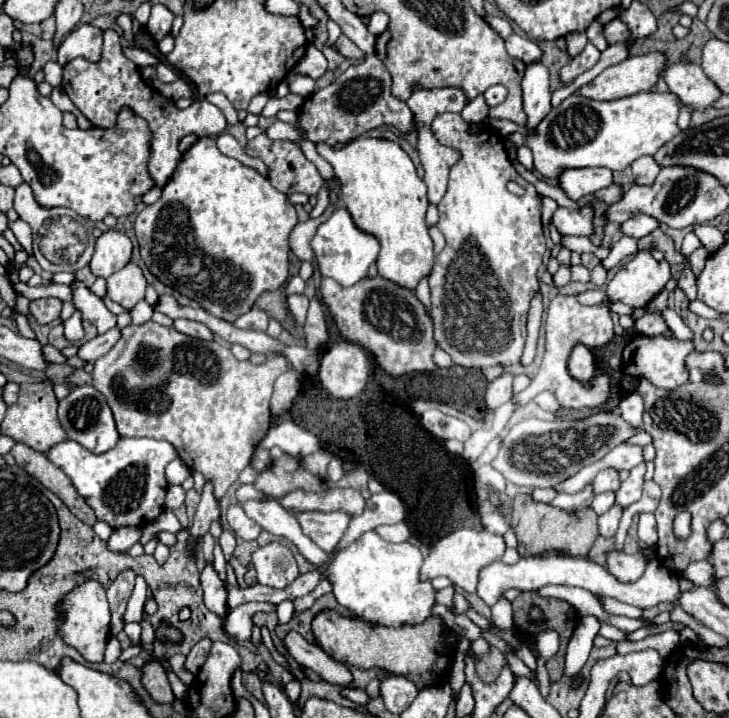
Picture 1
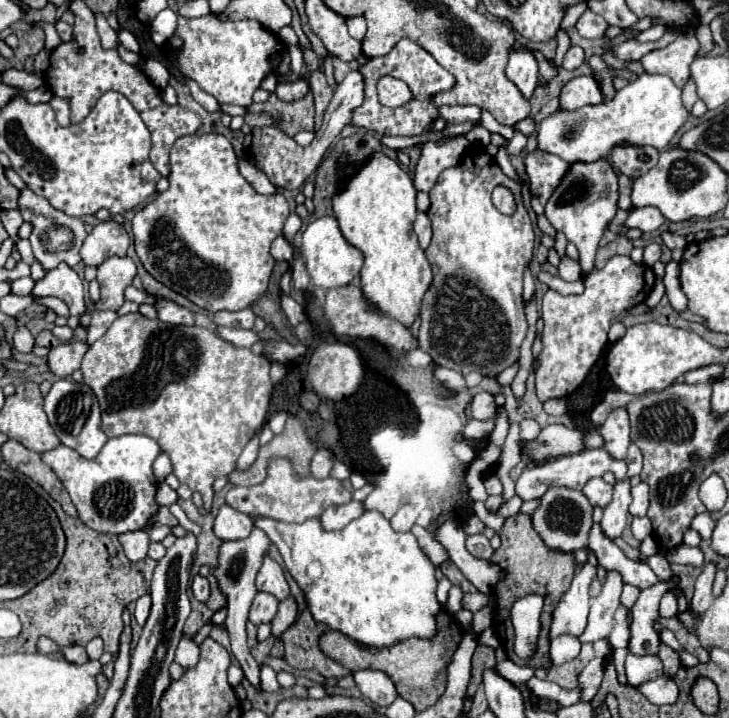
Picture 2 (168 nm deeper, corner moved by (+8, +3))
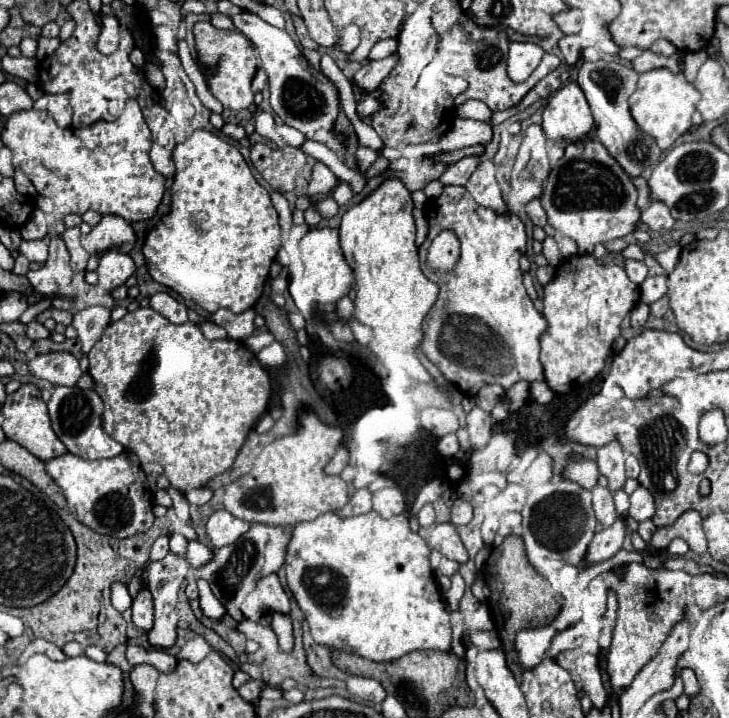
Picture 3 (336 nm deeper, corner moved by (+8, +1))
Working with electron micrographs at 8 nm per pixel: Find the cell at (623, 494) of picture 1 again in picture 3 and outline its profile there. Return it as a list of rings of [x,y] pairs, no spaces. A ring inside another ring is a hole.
[[[618,515],[618,519],[610,527],[594,535],[592,545],[588,549],[588,561],[598,563],[598,561],[614,557],[622,549],[624,533],[626,533],[626,521],[624,521],[624,515]]]

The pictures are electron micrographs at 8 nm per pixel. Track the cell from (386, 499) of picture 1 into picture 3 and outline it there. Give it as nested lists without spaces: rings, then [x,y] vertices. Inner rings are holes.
[[[386,487],[386,489],[380,489],[372,495],[372,509],[382,515],[384,519],[392,517],[392,515],[400,515],[406,511],[406,503],[404,503],[404,497],[402,493],[398,493],[396,489],[392,487]]]

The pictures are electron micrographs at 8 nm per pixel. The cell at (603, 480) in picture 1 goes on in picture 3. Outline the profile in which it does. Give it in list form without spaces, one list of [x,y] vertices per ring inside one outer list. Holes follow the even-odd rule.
[[[596,485],[592,489],[592,503],[594,503],[594,511],[596,511],[598,521],[602,525],[612,525],[612,521],[618,517],[616,507],[614,507],[614,499],[612,499],[612,491],[608,487]]]

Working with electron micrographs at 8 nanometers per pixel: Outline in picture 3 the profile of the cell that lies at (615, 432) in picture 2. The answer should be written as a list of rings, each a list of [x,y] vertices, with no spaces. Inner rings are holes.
[[[612,439],[610,443],[598,447],[598,469],[602,475],[608,477],[608,487],[614,491],[614,489],[620,489],[626,481],[626,475],[624,475],[624,449],[622,445]]]

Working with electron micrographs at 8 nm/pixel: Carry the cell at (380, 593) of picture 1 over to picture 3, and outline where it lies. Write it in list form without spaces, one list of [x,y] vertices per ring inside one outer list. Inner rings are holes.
[[[370,511],[358,517],[340,519],[334,513],[324,513],[316,521],[290,527],[286,551],[284,567],[288,587],[306,615],[316,643],[358,653],[372,661],[392,661],[416,649],[450,649],[450,613],[438,593],[430,567],[428,543],[418,533],[410,531],[406,515],[382,519],[376,511]]]

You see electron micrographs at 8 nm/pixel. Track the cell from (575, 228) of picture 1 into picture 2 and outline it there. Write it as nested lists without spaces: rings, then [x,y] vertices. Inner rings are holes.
[[[608,159],[596,163],[572,163],[564,179],[546,203],[546,217],[556,231],[562,231],[580,251],[580,267],[584,273],[594,269],[598,243],[618,211],[618,175]]]

